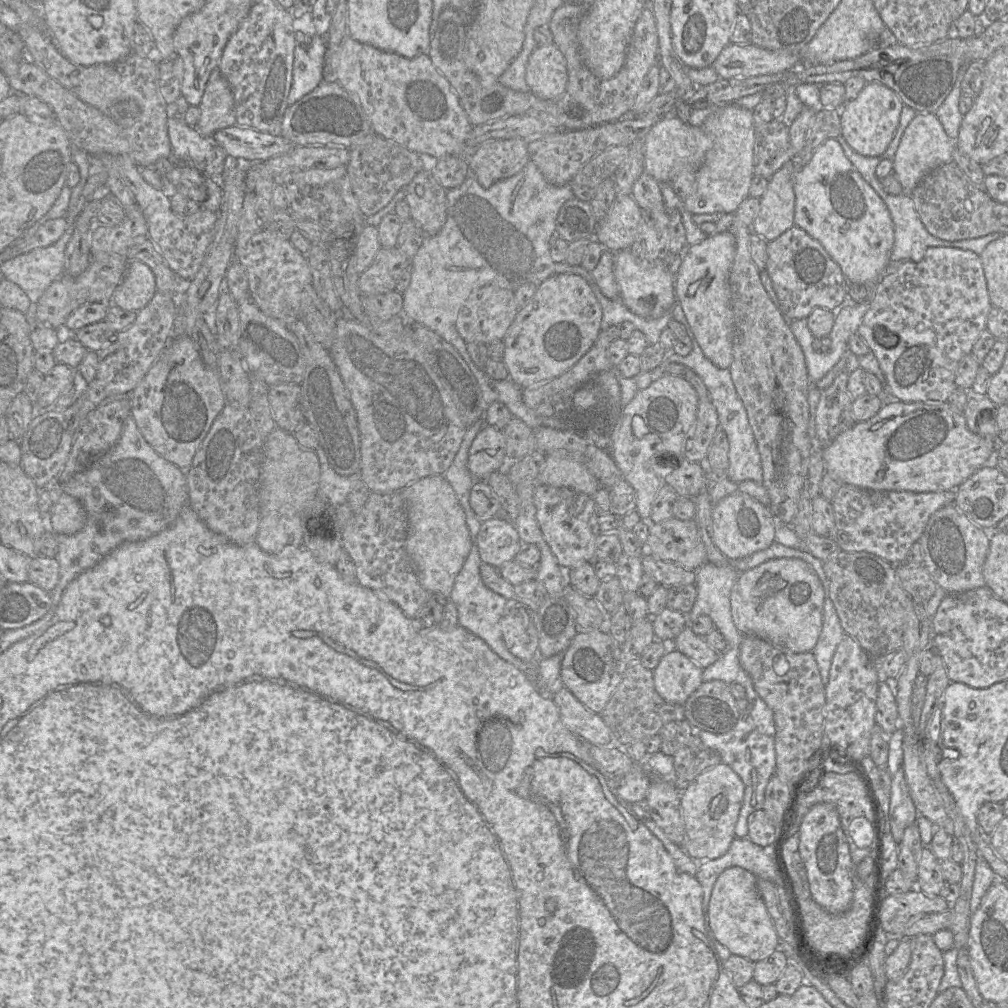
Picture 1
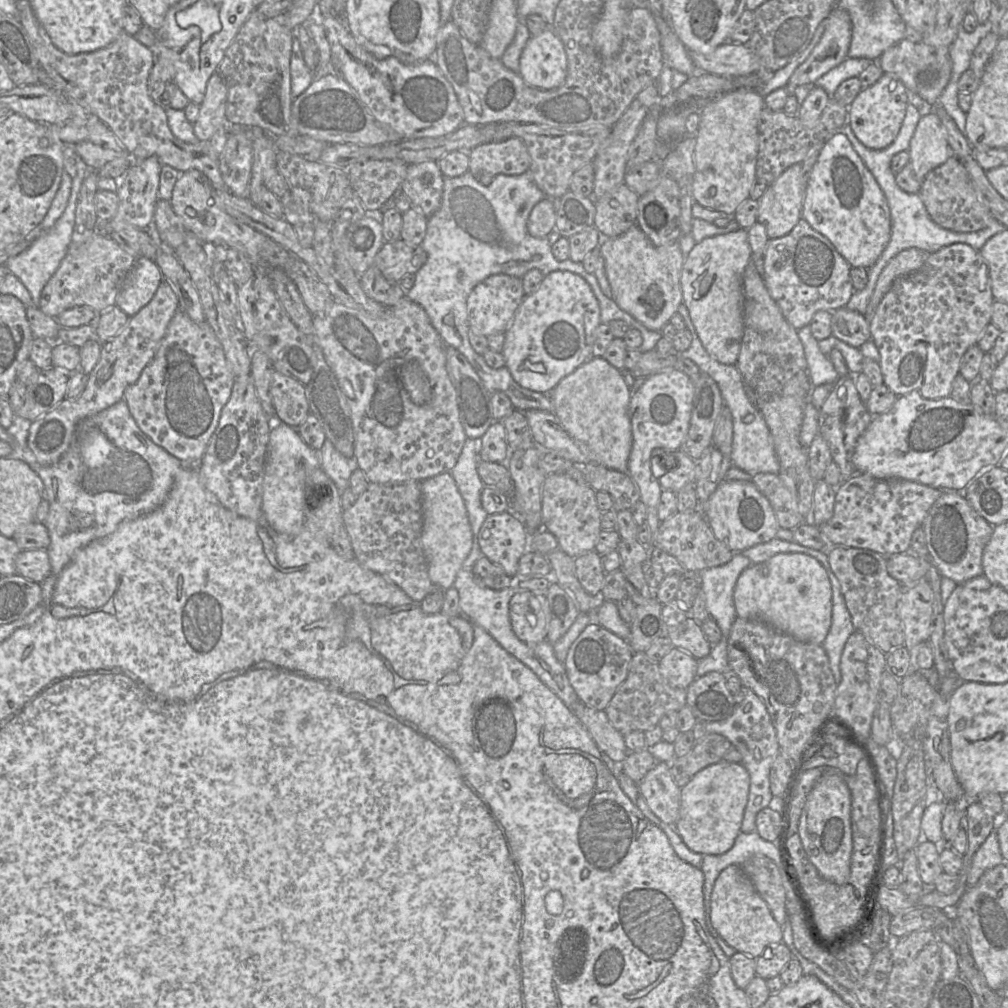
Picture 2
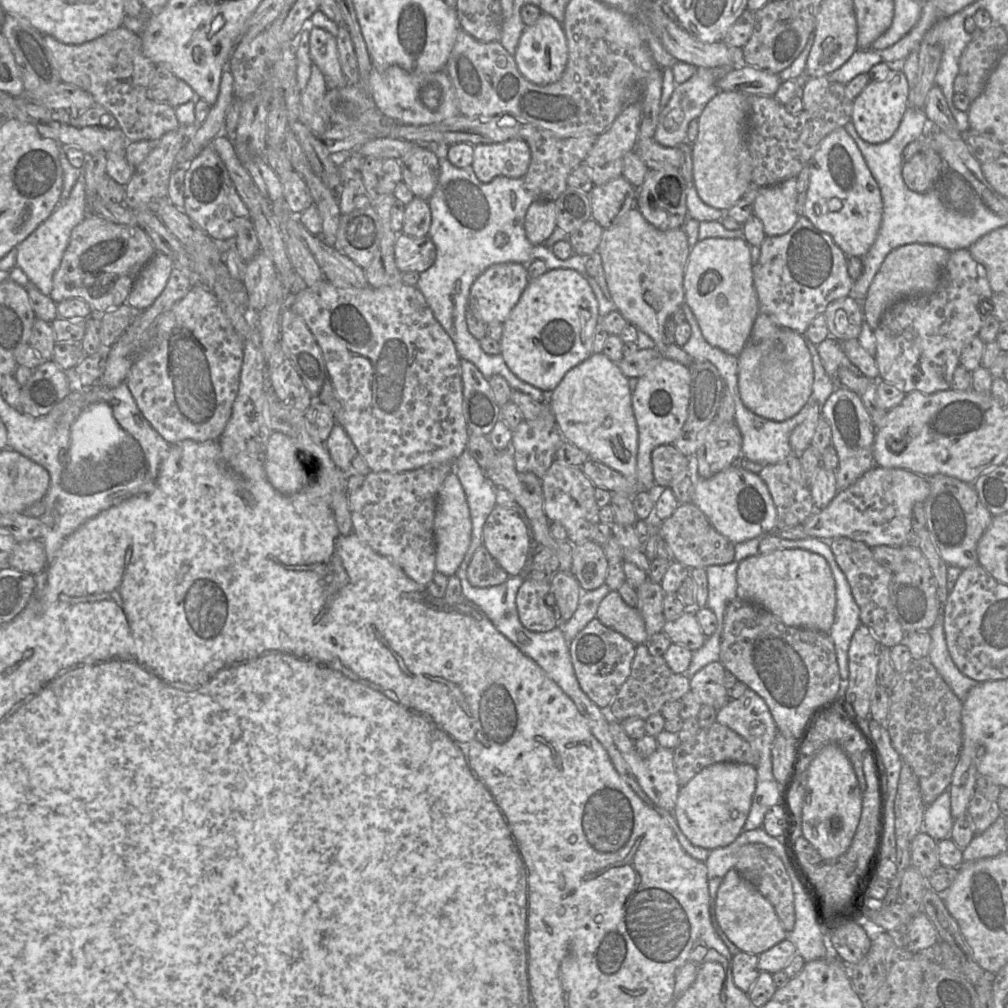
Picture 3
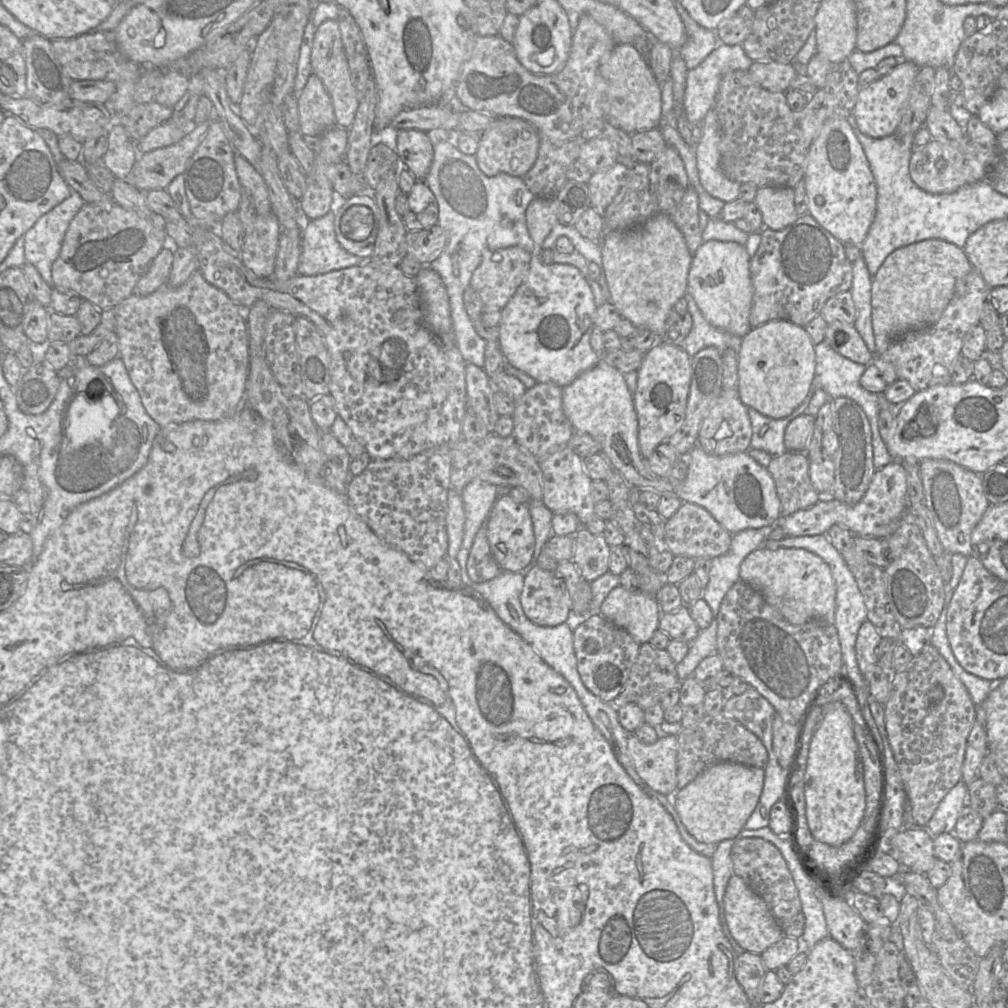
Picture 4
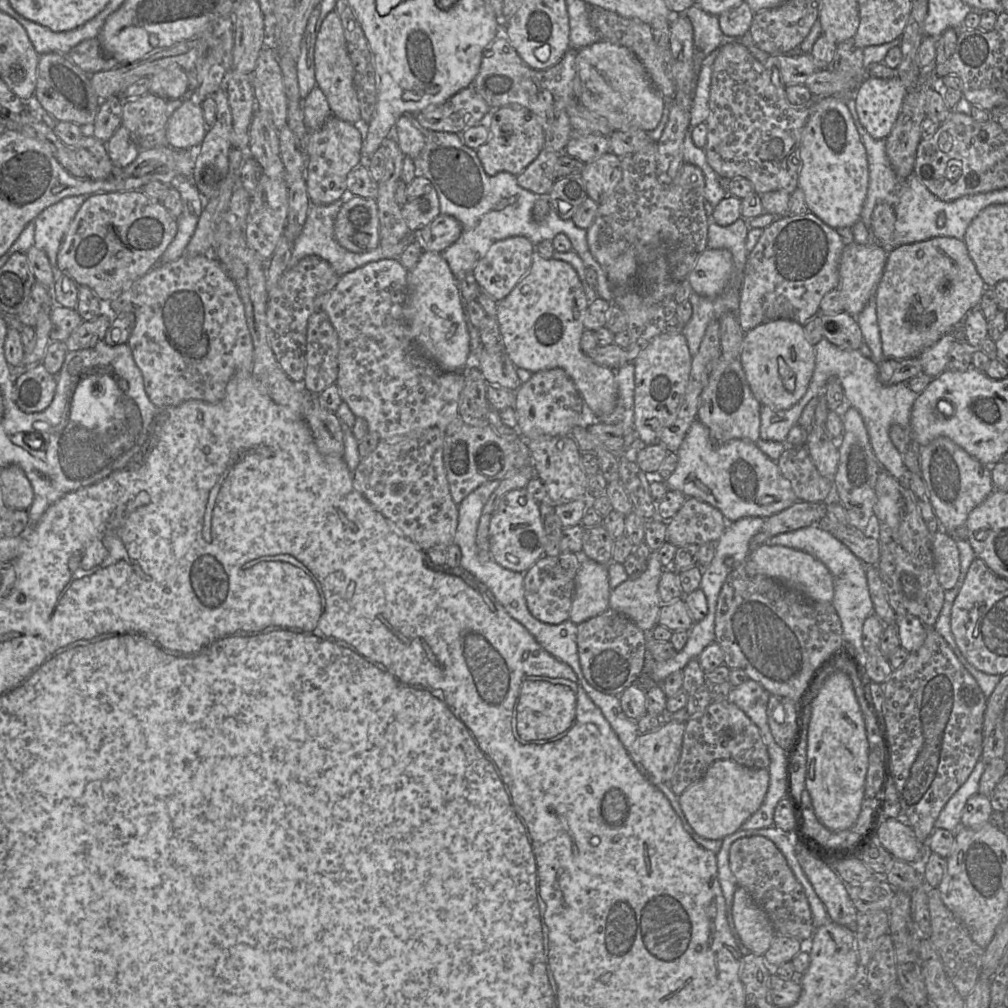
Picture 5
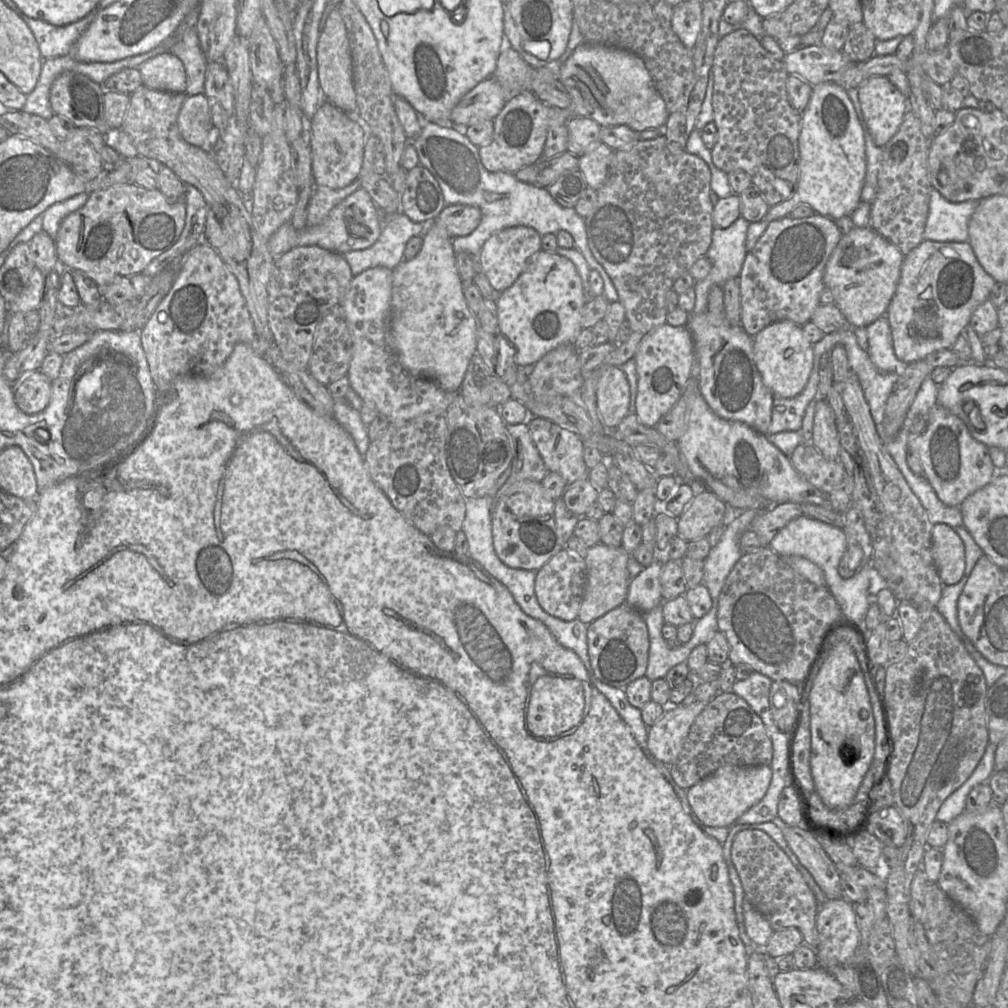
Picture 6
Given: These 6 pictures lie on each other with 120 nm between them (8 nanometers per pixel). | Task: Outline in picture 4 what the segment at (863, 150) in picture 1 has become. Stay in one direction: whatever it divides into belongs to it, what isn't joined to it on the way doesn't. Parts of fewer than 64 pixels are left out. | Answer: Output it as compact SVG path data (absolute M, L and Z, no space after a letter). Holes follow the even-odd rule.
M904 57L896 58L897 65L888 74L860 88L853 109L860 131L872 138L883 138L894 134L905 109L914 80L920 67Z

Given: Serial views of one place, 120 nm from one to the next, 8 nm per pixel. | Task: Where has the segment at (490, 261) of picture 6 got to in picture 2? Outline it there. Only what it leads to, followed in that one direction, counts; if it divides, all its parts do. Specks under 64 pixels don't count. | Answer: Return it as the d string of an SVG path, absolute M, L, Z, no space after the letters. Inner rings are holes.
M495 274L477 284L467 300L467 320L469 330L483 336L505 333L525 294L522 278L506 274Z

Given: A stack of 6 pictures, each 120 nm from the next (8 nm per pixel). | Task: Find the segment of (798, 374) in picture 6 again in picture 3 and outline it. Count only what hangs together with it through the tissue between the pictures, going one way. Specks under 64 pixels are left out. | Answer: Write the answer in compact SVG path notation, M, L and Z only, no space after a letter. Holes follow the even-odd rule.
M778 328L775 336L759 343L747 343L738 356L738 390L743 404L753 413L773 421L784 421L812 401L813 365L805 335Z

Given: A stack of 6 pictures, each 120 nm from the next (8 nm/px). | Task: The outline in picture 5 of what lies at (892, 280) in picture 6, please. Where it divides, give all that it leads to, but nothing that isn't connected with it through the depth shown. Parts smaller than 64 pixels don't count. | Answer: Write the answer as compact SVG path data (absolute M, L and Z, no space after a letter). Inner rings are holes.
M873 240L867 244L852 242L844 247L839 264L840 281L838 290L843 300L845 312L857 317L869 300L875 297L877 287L883 276L887 256L887 250L880 243Z

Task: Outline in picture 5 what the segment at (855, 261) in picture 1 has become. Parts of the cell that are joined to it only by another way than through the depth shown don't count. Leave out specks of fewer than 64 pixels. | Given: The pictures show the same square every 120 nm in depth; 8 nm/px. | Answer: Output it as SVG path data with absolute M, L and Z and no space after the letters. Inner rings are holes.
M829 96L811 107L811 114L801 135L800 157L802 167L798 187L804 192L809 212L815 214L834 229L852 228L856 222L861 220L861 212L869 186L869 168L865 146L854 124L852 115L843 100Z

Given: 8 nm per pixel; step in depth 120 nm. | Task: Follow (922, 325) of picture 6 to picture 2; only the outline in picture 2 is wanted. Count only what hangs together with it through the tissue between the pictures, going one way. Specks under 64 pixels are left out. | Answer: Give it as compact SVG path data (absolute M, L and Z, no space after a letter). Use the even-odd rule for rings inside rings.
M909 248L901 251L892 258L882 270L877 280L864 316L870 320L894 281L919 270L929 255L930 253L927 251L918 248Z

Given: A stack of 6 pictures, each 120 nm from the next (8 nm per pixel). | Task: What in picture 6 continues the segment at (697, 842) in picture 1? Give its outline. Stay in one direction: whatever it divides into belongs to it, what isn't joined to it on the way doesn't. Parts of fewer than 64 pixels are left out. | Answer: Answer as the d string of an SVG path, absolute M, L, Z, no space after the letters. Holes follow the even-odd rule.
M725 764L686 790L693 814L708 827L730 827L765 795L772 778L770 766Z

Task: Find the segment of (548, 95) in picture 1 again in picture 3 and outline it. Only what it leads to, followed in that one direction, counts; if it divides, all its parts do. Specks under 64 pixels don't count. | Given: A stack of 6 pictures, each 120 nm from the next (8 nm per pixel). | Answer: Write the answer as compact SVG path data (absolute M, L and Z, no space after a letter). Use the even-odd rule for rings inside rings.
M542 13L534 25L526 26L514 58L519 72L530 82L547 85L558 81L568 61L567 40L562 25L550 14Z

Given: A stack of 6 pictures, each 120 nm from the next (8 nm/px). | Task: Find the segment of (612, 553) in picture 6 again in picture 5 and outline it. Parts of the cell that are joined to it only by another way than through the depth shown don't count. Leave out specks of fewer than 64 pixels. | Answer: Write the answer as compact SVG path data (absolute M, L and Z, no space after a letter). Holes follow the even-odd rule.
M582 555L570 611L570 620L575 624L578 625L609 609L612 589L607 566Z

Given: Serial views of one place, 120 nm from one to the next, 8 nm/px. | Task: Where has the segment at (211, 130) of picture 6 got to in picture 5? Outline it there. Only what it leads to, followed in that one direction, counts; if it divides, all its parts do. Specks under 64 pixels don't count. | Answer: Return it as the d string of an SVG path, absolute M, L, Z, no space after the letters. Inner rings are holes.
M189 98L169 117L166 138L169 147L180 150L195 150L202 143L208 130L201 104Z

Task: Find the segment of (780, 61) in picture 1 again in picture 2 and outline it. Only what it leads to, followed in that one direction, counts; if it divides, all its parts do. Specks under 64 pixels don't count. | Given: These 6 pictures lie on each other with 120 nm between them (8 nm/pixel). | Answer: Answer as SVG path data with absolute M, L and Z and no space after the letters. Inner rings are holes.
M727 41L710 53L688 50L688 55L698 69L718 76L743 76L762 72L757 57L741 43Z

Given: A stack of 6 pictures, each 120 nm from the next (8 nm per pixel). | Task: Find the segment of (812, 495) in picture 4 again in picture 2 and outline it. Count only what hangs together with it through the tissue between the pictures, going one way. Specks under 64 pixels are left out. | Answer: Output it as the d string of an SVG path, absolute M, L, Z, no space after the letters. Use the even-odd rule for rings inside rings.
M758 473L751 481L770 503L780 528L794 529L804 522L798 508L795 480L787 475Z

